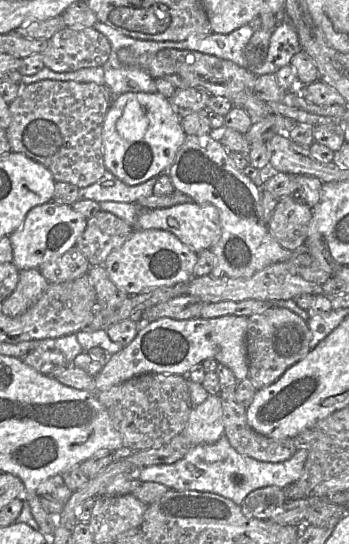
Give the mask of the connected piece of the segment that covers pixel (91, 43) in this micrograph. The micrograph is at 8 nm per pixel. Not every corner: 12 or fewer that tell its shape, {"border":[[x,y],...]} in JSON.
{"border":[[66,27],[48,40],[45,67],[102,67],[109,40],[93,27]]}

